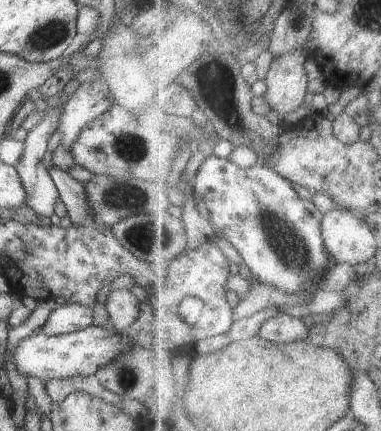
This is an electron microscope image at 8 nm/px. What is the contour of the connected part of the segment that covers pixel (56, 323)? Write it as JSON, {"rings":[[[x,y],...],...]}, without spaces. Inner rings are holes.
{"rings":[[[70,303],[67,306],[59,306],[54,309],[39,330],[47,336],[77,332],[95,324],[94,317],[95,314],[92,308]]]}

